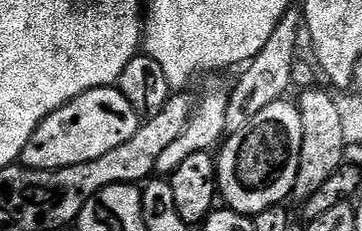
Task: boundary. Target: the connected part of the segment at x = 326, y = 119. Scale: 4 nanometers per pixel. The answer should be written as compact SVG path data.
M308 88L298 99L302 118L302 154L298 166L298 178L292 187L291 199L303 202L323 186L330 174L334 174L345 163L344 156L344 116L331 96L331 91L323 92L320 88Z

